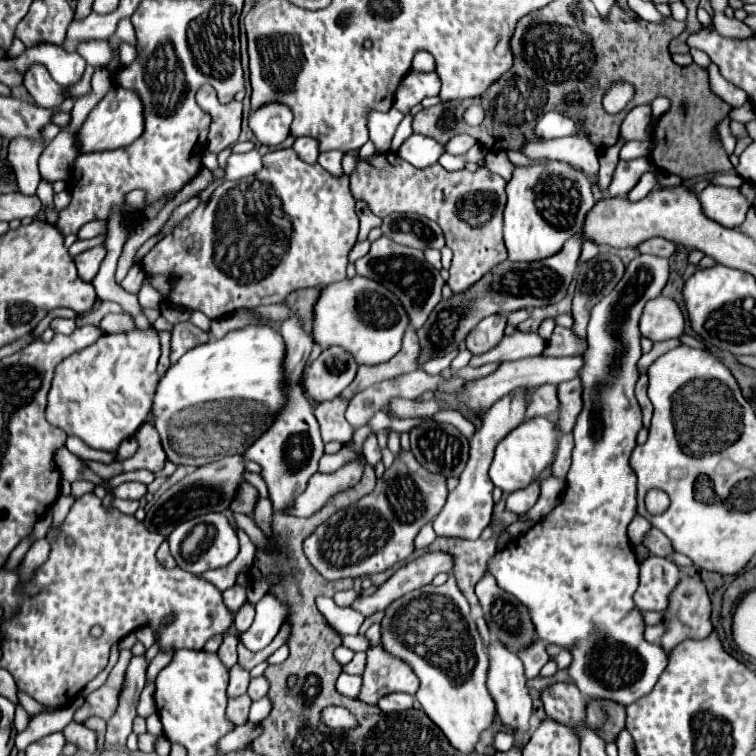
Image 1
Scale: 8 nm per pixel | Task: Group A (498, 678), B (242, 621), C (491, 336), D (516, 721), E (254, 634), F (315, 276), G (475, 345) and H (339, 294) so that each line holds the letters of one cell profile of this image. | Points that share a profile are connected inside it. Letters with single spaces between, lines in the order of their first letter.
A D
B
C G
E
F
H

